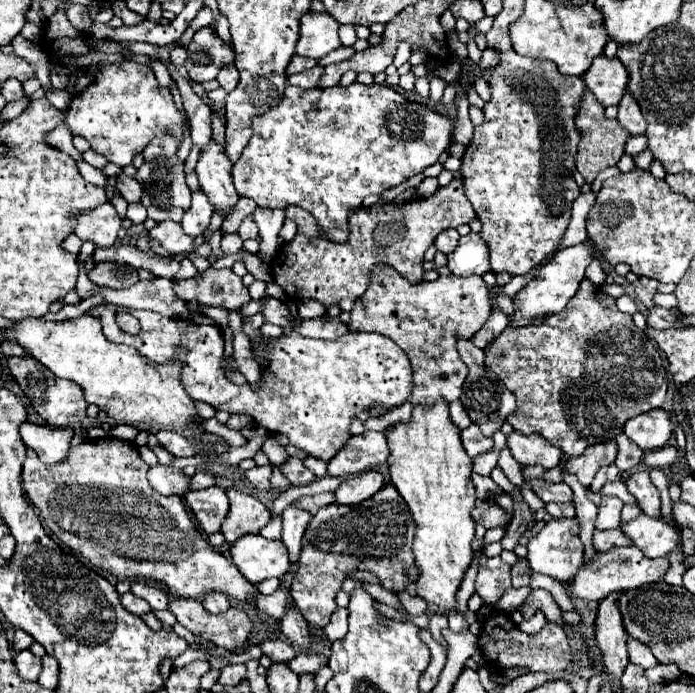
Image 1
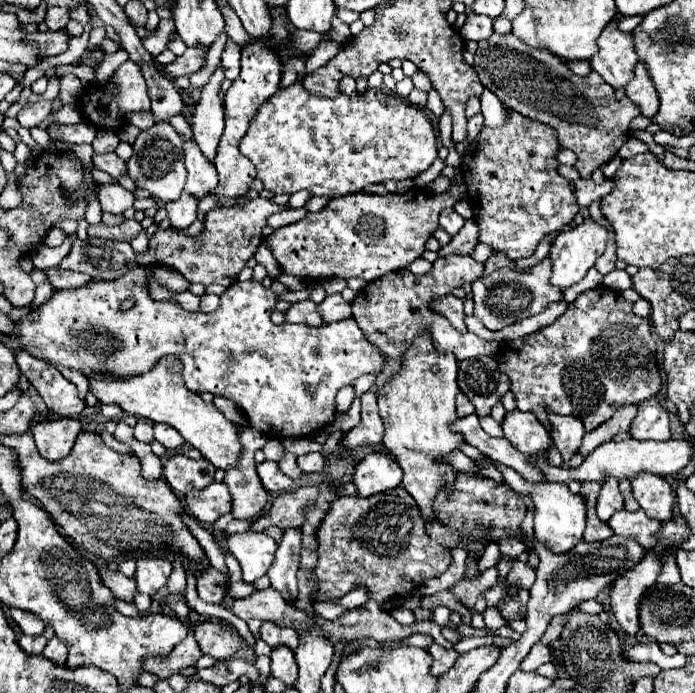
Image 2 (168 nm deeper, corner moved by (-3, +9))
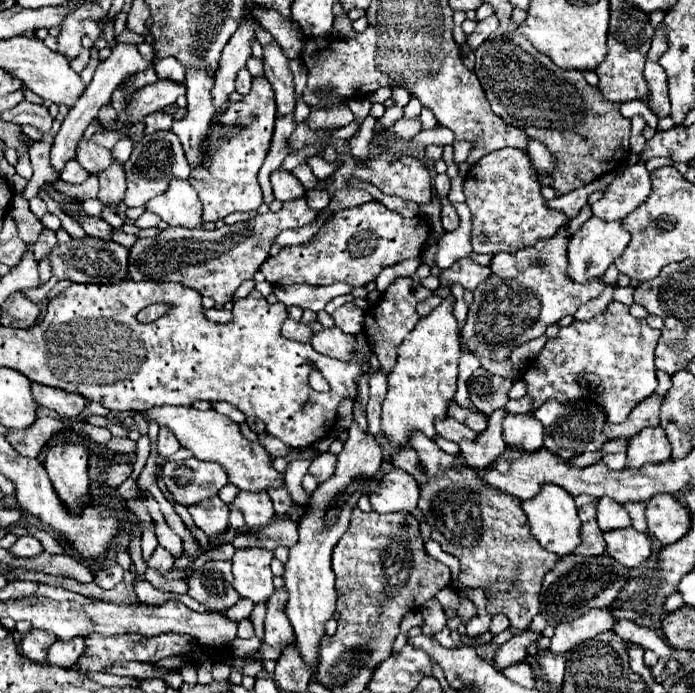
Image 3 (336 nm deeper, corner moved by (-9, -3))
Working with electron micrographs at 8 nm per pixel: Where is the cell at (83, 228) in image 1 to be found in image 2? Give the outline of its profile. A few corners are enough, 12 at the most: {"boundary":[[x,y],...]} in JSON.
{"boundary":[[119,182],[99,184],[103,210],[121,214],[135,198]]}

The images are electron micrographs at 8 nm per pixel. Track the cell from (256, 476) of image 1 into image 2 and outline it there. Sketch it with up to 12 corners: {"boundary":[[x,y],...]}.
{"boundary":[[277,462],[257,464],[263,486],[273,494],[293,488]]}

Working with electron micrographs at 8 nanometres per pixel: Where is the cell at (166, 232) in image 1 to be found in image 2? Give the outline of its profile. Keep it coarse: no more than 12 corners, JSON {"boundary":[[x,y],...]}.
{"boundary":[[181,192],[167,202],[165,210],[171,226],[189,228],[197,218],[193,196]]}

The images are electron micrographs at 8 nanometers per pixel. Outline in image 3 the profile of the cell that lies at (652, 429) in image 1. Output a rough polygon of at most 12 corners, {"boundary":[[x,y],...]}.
{"boundary":[[661,426],[643,428],[627,444],[627,468],[671,458]]}

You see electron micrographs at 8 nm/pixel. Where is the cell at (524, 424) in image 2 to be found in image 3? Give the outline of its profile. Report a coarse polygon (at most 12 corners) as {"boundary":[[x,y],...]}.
{"boundary":[[507,414],[503,436],[513,450],[537,452],[545,432],[533,414]]}

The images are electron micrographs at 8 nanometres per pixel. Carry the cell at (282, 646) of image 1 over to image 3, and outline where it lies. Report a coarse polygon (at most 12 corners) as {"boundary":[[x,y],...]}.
{"boundary":[[275,590],[265,618],[265,644],[291,646],[295,632],[283,606],[287,590]]}

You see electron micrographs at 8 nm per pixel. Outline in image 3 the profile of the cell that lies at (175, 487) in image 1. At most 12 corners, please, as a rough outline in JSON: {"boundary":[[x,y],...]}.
{"boundary":[[195,458],[163,464],[177,504],[191,506],[227,484],[219,464]]}

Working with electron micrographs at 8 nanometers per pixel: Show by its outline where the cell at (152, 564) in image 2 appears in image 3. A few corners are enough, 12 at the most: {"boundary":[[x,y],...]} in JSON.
{"boundary":[[157,546],[147,566],[165,576],[173,568],[173,556]]}

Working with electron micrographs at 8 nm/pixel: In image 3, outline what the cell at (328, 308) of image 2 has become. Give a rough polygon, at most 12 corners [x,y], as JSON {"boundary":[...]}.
{"boundary":[[353,302],[333,312],[335,326],[347,334],[363,330],[363,310]]}

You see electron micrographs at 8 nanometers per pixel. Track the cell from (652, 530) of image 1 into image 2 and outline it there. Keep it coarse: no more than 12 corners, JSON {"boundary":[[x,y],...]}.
{"boundary":[[619,510],[609,520],[613,534],[637,540],[645,550],[661,522],[643,510]]}

